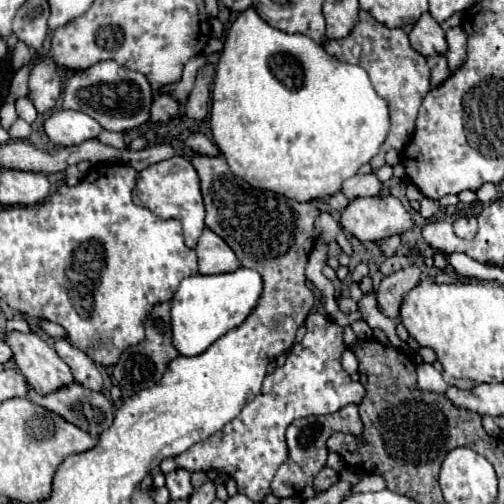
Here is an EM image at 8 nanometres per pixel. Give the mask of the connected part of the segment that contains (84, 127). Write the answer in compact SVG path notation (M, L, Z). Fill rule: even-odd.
M60 109L44 121L44 131L52 143L70 147L80 145L92 137L98 137L102 127L96 119L88 117L82 111Z

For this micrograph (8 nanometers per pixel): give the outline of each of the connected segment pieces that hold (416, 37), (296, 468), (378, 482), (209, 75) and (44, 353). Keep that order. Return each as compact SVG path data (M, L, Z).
M424 13L412 25L412 31L408 33L408 37L410 37L410 45L424 57L446 53L446 49L448 49L446 35L444 35L442 27L432 19L430 13Z
M346 405L340 411L330 413L330 415L310 415L310 417L292 421L290 427L286 429L286 441L288 441L290 455L288 455L288 461L274 475L270 493L278 499L284 499L288 497L288 489L292 491L292 495L298 495L300 489L310 485L316 473L326 465L326 439L336 431L350 433L356 437L362 435L362 421L358 417L358 405Z
M364 475L364 477L352 487L352 493L360 493L360 491L380 491L380 489L386 489L384 479L380 479L378 475Z
M206 65L204 69L198 71L198 77L196 77L196 85L188 97L188 103L186 103L186 115L196 119L196 121L202 121L206 119L208 115L208 103L210 103L210 85L212 85L212 79L214 79L214 67L212 65Z
M10 331L4 341L14 351L14 361L18 363L20 373L42 395L74 381L70 367L58 357L54 347L50 347L36 333Z

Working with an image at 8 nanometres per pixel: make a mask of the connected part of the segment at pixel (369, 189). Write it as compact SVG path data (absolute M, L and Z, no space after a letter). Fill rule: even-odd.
M374 173L370 175L354 175L342 183L342 193L352 201L358 197L374 197L382 189L382 183L376 179Z

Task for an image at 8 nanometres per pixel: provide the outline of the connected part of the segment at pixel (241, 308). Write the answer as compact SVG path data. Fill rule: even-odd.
M238 267L230 273L192 275L182 279L172 299L172 341L180 355L194 357L204 353L216 339L238 327L256 307L262 295L262 277L258 271Z

